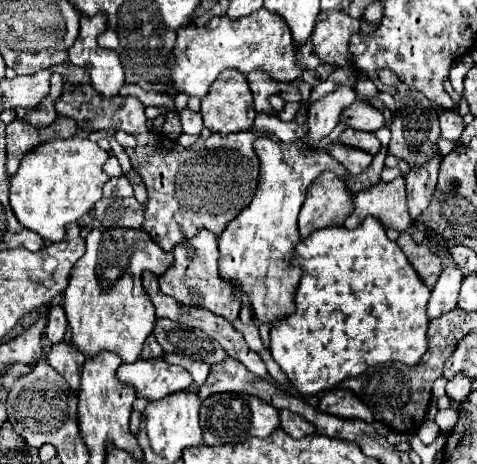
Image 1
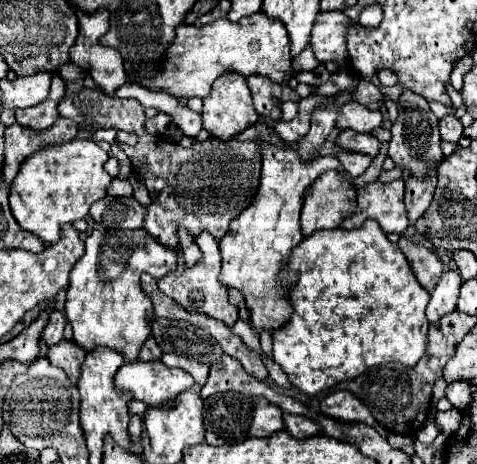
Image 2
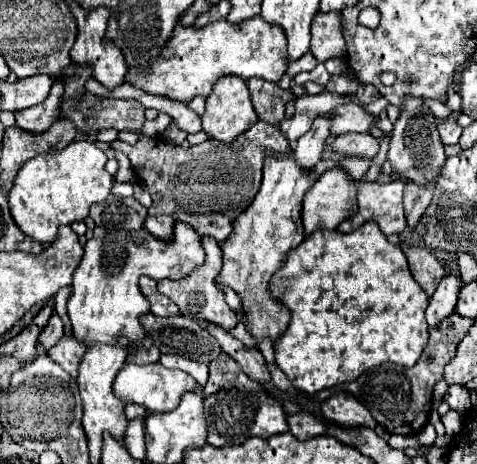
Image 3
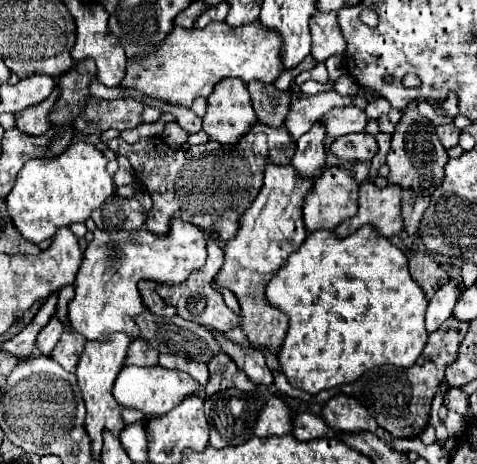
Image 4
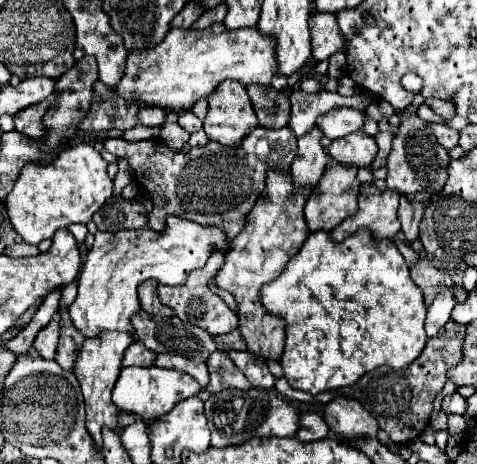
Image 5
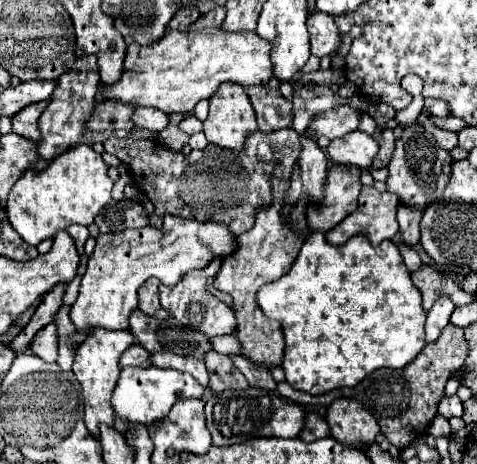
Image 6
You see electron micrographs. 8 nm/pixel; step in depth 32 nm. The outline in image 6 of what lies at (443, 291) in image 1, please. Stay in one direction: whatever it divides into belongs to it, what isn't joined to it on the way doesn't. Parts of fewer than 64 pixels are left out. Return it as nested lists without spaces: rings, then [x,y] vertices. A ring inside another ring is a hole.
[[[440,296],[436,300],[436,304],[432,306],[432,310],[428,312],[428,320],[426,320],[426,344],[438,340],[440,332],[450,322],[450,314],[452,312],[454,312],[452,300],[448,296]]]

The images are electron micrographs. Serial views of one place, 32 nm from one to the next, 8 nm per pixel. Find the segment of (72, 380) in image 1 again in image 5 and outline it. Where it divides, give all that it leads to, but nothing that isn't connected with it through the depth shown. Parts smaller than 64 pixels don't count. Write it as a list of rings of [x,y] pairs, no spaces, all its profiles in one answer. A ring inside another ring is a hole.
[[[62,308],[60,310],[60,344],[58,344],[58,352],[56,352],[56,362],[64,370],[72,370],[72,366],[76,362],[76,354],[82,348],[84,340],[86,338],[80,336],[80,332],[76,332],[76,328],[72,328],[68,308]]]

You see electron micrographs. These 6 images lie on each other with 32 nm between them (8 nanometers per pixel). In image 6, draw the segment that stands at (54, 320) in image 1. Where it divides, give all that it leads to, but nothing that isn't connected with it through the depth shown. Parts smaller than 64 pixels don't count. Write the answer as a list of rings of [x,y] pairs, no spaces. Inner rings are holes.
[[[48,324],[46,328],[42,328],[32,344],[30,344],[30,350],[32,354],[36,354],[38,358],[42,358],[44,362],[56,362],[56,346],[58,346],[58,334],[56,334],[56,324]]]

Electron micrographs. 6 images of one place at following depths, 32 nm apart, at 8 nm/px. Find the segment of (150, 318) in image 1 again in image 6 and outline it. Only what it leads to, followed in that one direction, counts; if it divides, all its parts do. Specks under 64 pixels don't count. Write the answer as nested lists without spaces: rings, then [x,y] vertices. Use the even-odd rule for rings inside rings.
[[[168,214],[162,226],[144,226],[138,230],[122,230],[114,234],[100,234],[94,254],[88,260],[88,270],[80,284],[78,300],[70,310],[74,326],[90,334],[96,326],[108,330],[128,328],[128,316],[138,308],[138,288],[148,278],[162,278],[162,284],[174,286],[182,274],[194,268],[206,268],[214,258],[228,258],[238,248],[238,238],[222,222],[198,222]]]

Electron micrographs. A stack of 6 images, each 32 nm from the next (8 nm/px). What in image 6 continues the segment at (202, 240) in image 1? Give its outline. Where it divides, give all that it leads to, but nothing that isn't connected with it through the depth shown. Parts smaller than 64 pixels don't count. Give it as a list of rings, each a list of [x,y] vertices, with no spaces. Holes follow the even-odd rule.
[[[216,258],[204,270],[194,270],[192,274],[184,274],[184,280],[180,280],[180,284],[176,284],[176,286],[160,286],[160,304],[162,304],[162,308],[168,310],[182,326],[194,328],[194,330],[202,332],[208,338],[232,334],[236,330],[236,316],[234,316],[232,308],[222,304],[220,300],[216,300],[206,290],[208,278],[214,278],[218,274],[220,264],[222,262]]]

